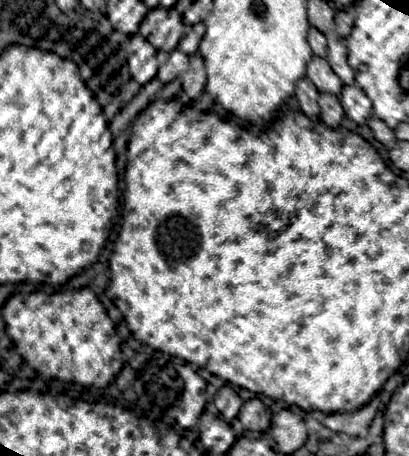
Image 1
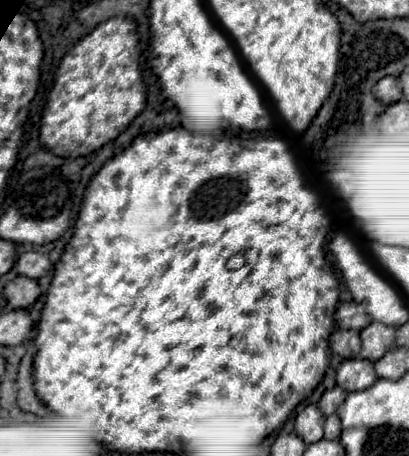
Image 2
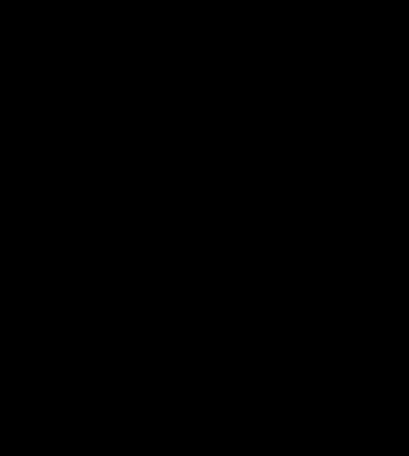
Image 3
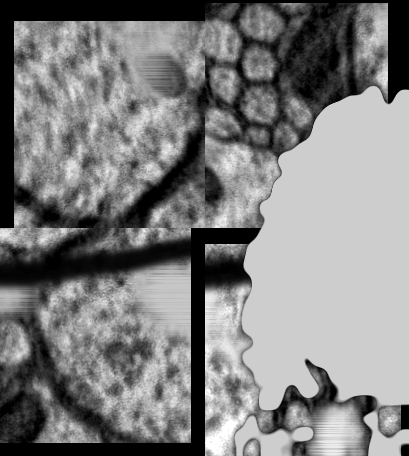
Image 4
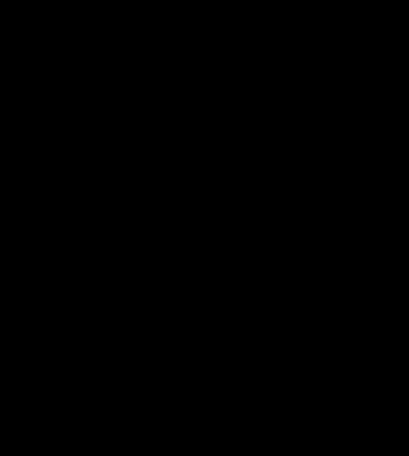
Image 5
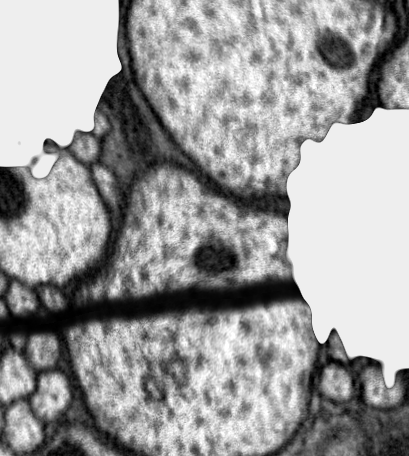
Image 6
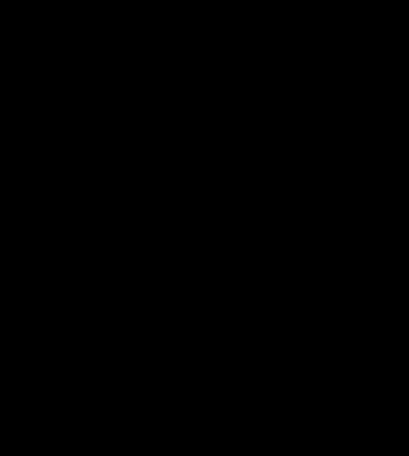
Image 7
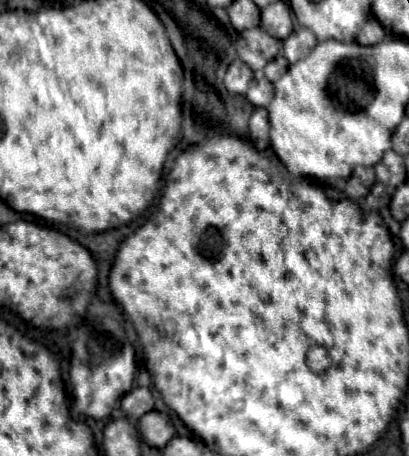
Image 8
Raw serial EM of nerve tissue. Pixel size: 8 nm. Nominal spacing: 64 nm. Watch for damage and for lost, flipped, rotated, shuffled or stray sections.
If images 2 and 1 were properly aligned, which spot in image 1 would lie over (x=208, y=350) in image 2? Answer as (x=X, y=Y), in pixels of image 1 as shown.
(x=340, y=244)

